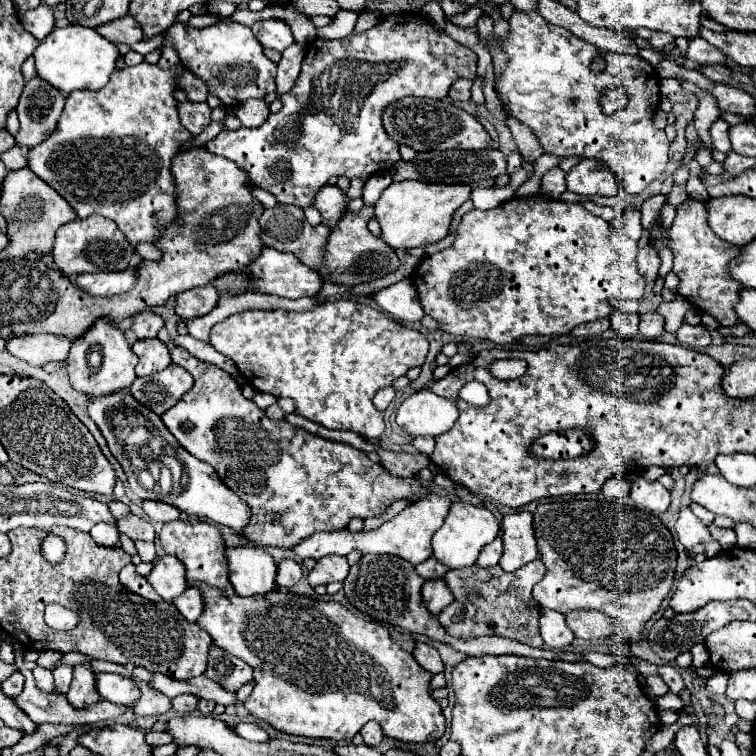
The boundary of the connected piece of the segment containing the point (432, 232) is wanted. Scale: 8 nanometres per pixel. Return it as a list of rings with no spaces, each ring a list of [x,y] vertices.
[[[418,180],[392,182],[374,206],[382,228],[382,240],[394,250],[410,250],[440,242],[448,236],[452,214],[470,198],[468,184],[424,184]]]

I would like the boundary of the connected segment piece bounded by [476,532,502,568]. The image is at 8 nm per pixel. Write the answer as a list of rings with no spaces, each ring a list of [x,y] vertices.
[[[502,532],[498,534],[498,538],[496,538],[494,542],[486,544],[486,546],[482,548],[482,552],[480,552],[478,560],[476,560],[476,566],[480,566],[480,568],[496,566],[498,560],[500,560],[500,556],[502,556]]]

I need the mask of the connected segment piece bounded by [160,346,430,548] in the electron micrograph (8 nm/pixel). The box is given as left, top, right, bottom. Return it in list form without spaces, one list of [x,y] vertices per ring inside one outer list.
[[[174,346],[170,350],[170,358],[174,364],[186,368],[192,374],[194,386],[160,418],[172,436],[180,442],[180,446],[184,446],[198,460],[212,464],[220,480],[228,484],[228,488],[232,488],[242,500],[248,500],[252,508],[252,528],[246,528],[242,534],[260,546],[294,548],[318,530],[342,530],[354,516],[372,518],[382,514],[394,500],[408,498],[414,502],[430,494],[430,490],[422,486],[416,476],[394,478],[382,464],[374,464],[364,452],[352,448],[350,444],[324,440],[288,424],[286,420],[266,418],[262,408],[242,396],[240,386],[230,374],[214,364],[194,358],[186,348]]]

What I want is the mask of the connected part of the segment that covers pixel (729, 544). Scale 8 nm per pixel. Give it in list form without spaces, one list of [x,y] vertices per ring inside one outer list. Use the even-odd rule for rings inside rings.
[[[710,524],[708,528],[710,528],[712,536],[716,536],[716,540],[720,542],[722,548],[734,548],[736,546],[736,534],[734,534],[732,528],[726,528],[724,530],[724,528],[716,528],[714,524]]]

